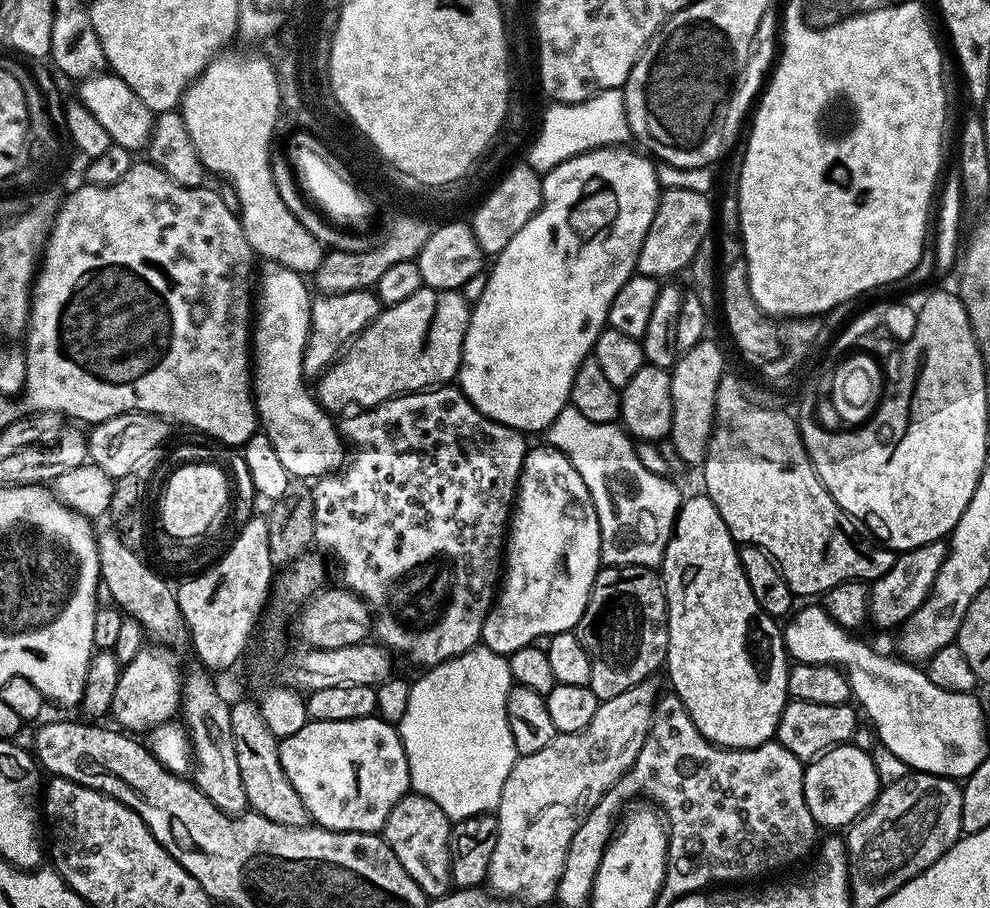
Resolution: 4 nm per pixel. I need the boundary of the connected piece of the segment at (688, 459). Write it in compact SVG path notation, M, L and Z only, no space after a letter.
M703 338L692 349L679 353L678 359L670 369L672 373L672 431L670 441L676 448L677 456L685 465L703 465L708 452L708 439L716 422L716 391L718 382L726 374L724 352L710 338Z

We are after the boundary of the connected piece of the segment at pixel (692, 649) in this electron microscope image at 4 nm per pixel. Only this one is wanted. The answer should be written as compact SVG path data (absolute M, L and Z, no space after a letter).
M707 494L692 496L680 505L680 513L676 515L676 524L672 528L672 537L664 551L662 561L662 579L664 582L664 593L668 599L668 658L666 661L666 672L668 668L668 680L672 683L671 691L686 706L686 714L698 726L700 733L705 736L711 744L719 748L757 748L769 743L776 735L778 718L782 714L785 704L790 697L788 695L788 670L790 657L784 647L784 634L781 625L773 617L766 615L762 606L754 602L754 594L750 594L750 582L746 582L746 574L740 565L740 553L737 541L732 539L726 522L722 522L722 514L718 514L718 506L714 506L712 499Z

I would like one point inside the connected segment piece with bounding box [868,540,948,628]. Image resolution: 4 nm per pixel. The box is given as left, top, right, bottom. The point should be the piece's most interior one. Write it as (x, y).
(895, 597)

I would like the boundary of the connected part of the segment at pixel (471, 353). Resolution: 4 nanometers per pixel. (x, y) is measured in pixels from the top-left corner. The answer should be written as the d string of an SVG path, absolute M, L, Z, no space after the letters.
M613 146L611 148L595 148L592 152L584 152L580 156L562 162L556 168L543 173L544 202L540 209L526 222L522 230L510 239L505 249L495 257L496 265L488 272L486 290L482 290L482 298L471 305L468 317L468 329L462 346L462 358L458 373L458 387L464 397L473 404L483 416L489 416L500 424L509 424L518 432L531 434L543 433L558 418L562 409L569 407L574 386L574 374L578 374L578 366L587 356L592 355L598 334L608 323L610 302L614 302L614 294L622 290L622 286L636 272L636 263L642 242L646 238L646 230L650 230L650 222L654 222L654 214L658 210L658 202L662 191L660 176L656 173L657 165L643 151L631 152L628 146Z

